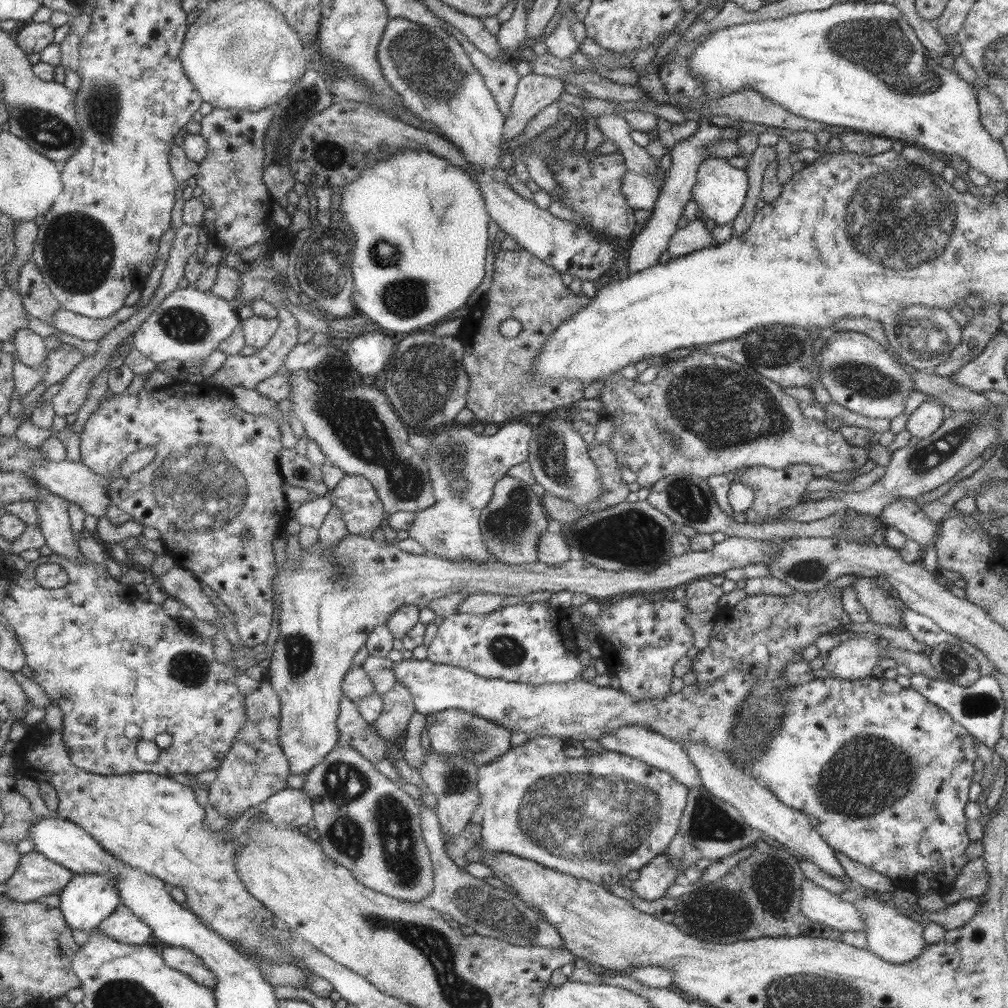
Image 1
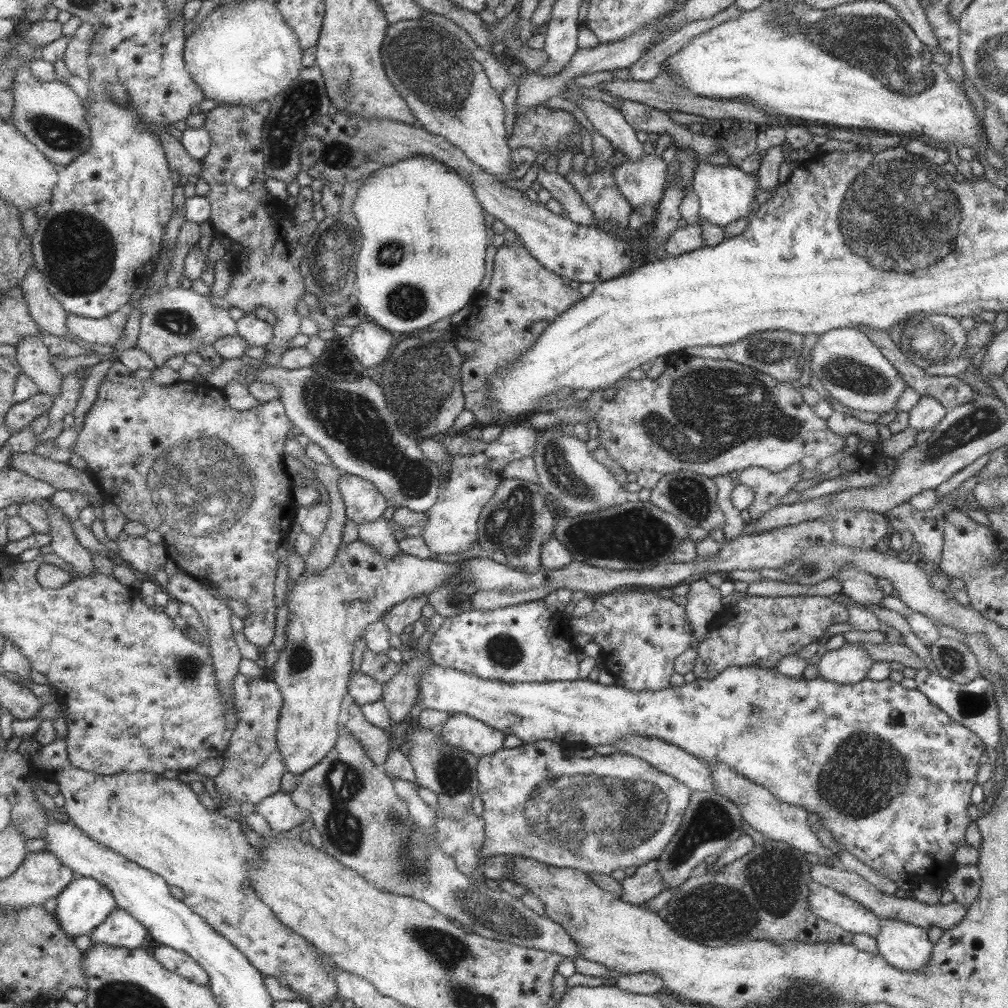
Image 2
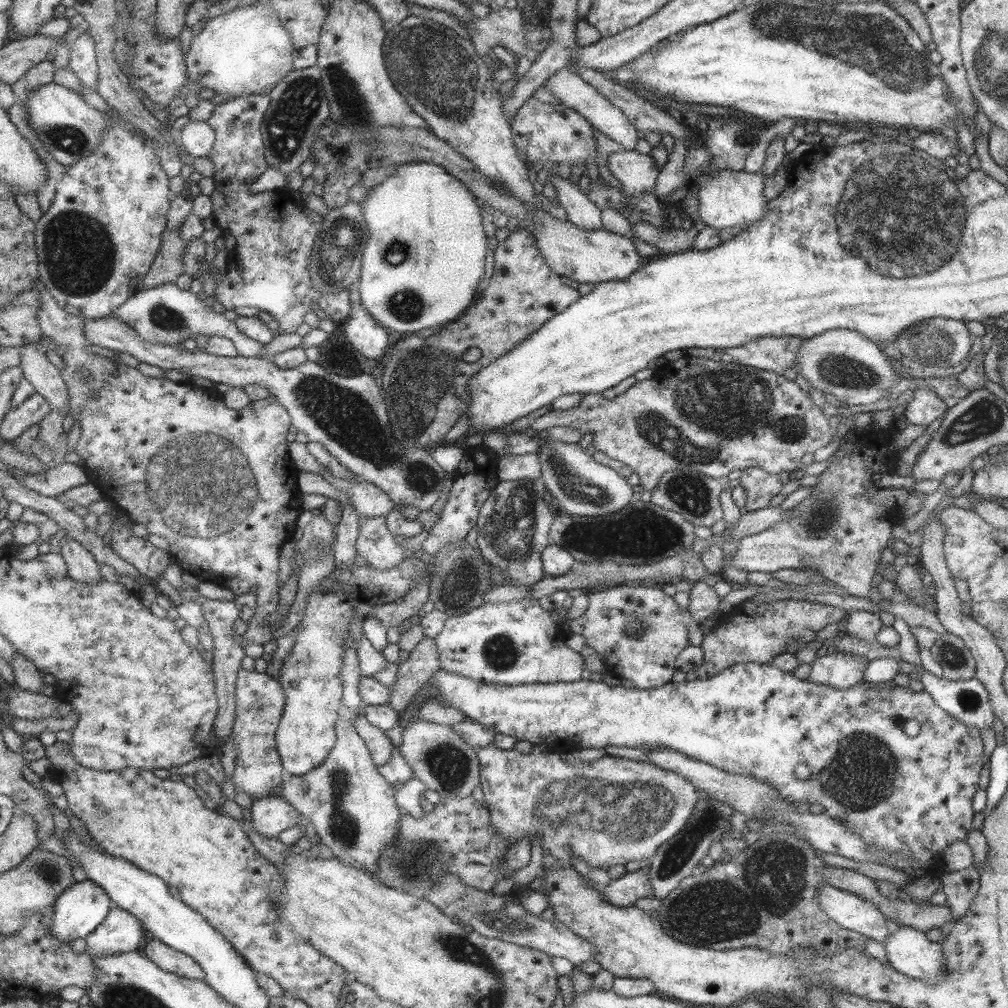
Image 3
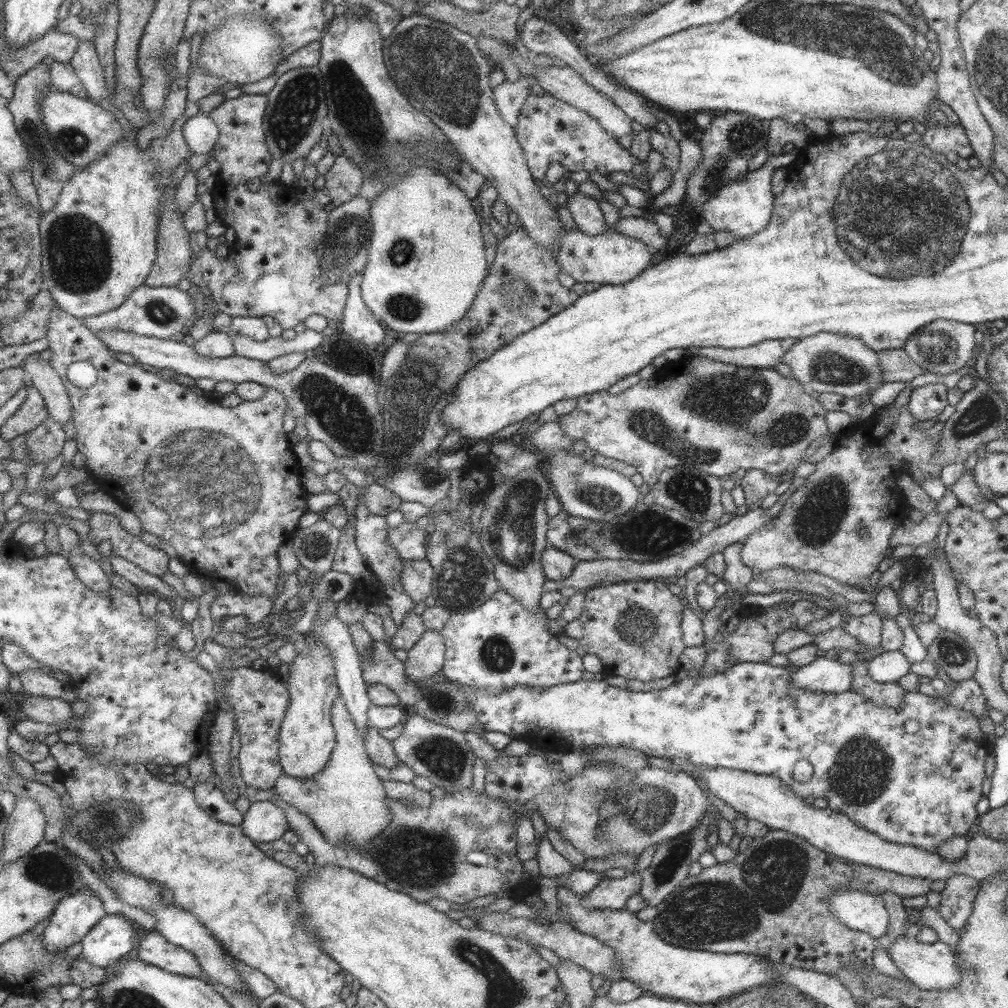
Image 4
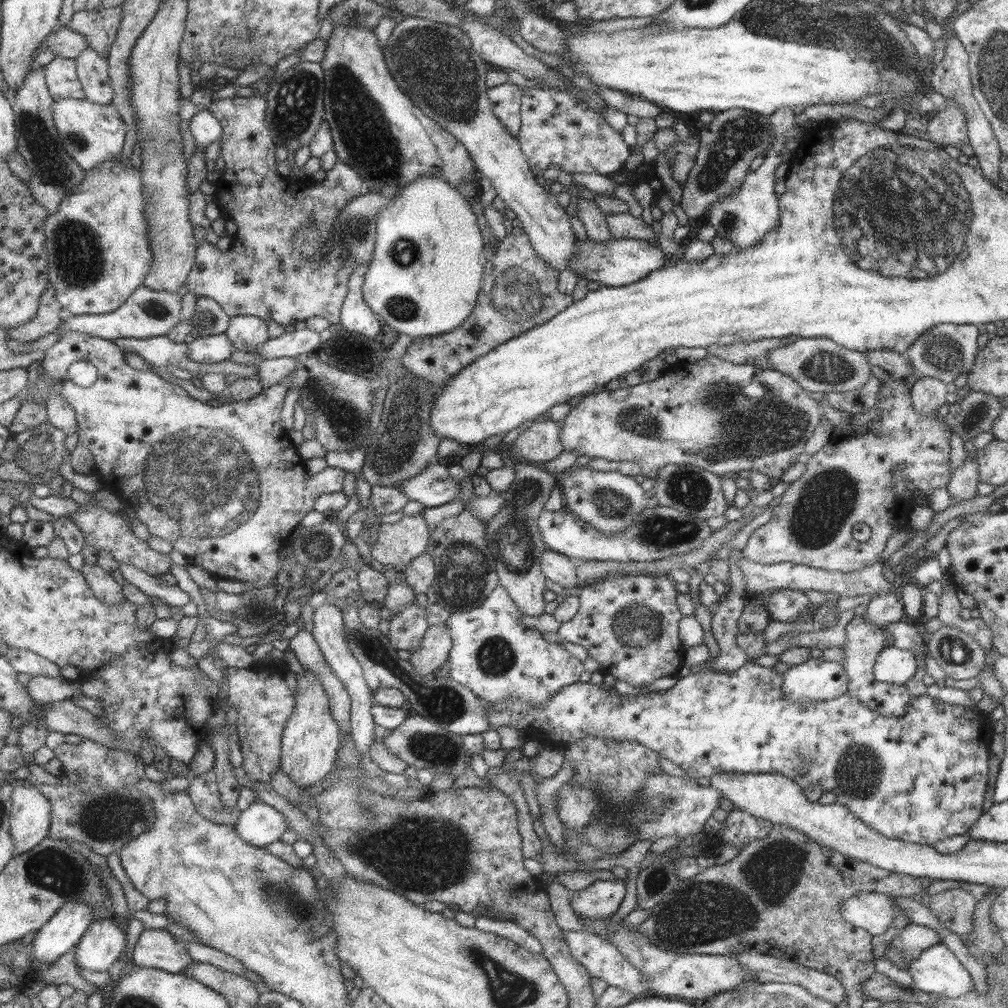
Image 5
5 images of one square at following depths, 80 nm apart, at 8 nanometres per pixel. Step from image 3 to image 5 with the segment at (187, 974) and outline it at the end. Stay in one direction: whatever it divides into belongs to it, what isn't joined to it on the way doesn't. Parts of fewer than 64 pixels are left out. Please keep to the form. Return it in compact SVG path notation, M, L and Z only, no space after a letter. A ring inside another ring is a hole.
M146 929L133 949L131 964L178 974L191 965L184 941L177 941L166 929Z

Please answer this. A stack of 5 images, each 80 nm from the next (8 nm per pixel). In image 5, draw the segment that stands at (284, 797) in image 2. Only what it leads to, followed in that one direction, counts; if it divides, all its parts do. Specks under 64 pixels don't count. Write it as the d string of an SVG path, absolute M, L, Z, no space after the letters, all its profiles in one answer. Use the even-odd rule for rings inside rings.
M255 800L239 812L237 822L232 826L235 834L250 846L264 848L279 838L289 829L284 816L275 807Z

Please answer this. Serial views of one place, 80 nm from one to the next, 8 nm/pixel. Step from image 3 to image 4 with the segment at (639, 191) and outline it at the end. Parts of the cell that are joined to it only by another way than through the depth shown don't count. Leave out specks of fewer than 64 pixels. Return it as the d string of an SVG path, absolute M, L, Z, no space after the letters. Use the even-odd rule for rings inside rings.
M531 92L526 96L518 112L514 134L535 178L544 180L544 172L551 162L558 162L567 173L598 170L601 174L625 172L636 178L644 174L645 162L636 161L628 149L621 148L617 138L606 131L597 119L546 92L543 95Z

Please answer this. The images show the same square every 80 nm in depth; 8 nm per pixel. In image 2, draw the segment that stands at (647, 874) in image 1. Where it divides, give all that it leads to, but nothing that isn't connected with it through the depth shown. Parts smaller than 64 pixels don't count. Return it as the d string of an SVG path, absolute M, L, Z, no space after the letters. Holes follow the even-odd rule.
M650 861L639 865L632 876L621 881L622 894L619 898L622 902L639 906L659 895L663 891L664 881L657 869L657 862Z

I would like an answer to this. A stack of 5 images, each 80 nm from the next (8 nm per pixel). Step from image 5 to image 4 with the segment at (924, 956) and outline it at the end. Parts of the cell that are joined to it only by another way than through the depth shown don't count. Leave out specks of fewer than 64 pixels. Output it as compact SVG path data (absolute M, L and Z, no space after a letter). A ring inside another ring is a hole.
M912 933L898 936L888 948L890 959L897 971L911 982L915 988L931 991L933 989L951 989L959 986L959 971L957 971L956 957L949 946L942 941L924 943L918 941Z

